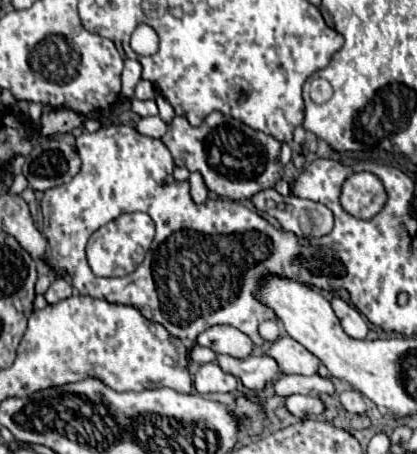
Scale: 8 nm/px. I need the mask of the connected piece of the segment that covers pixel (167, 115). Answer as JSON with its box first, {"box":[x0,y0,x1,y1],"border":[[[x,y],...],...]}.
{"box":[157,95,175,124],"border":[[[161,95],[157,96],[157,107],[160,118],[169,124],[175,116],[173,107],[169,104],[168,100],[165,100]]]}

